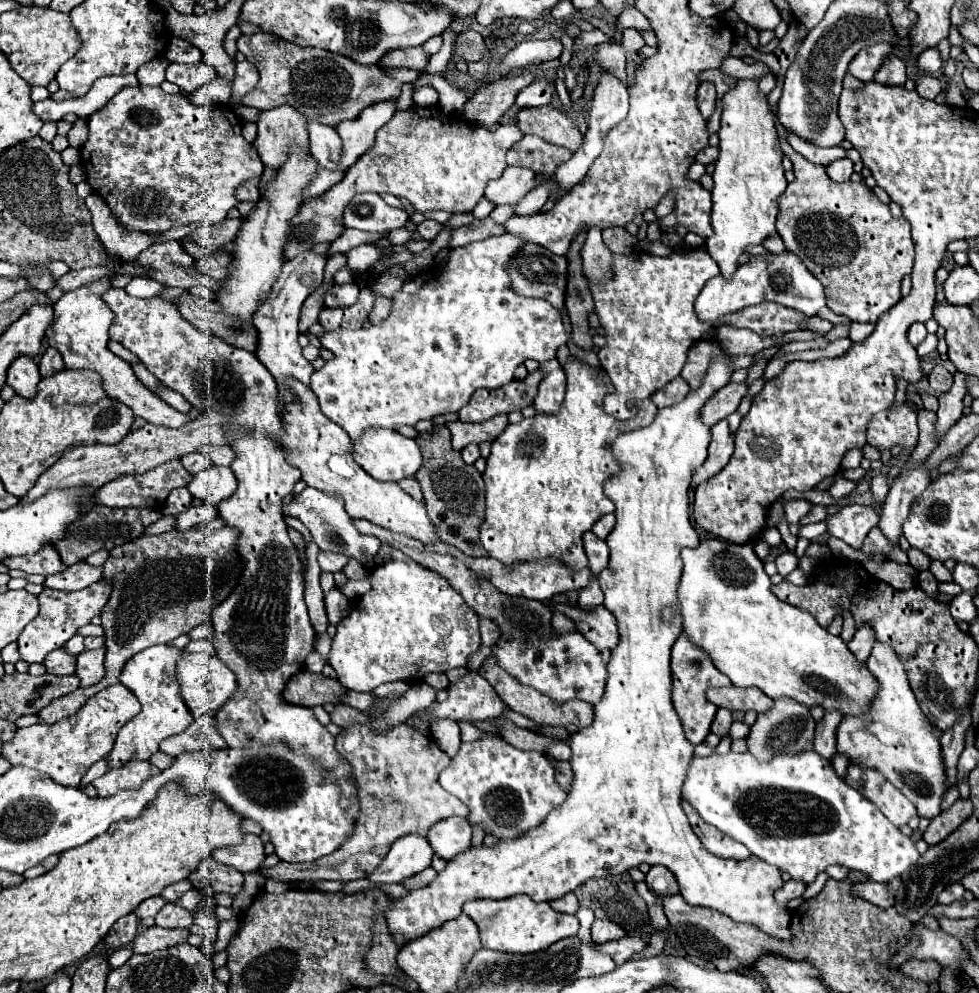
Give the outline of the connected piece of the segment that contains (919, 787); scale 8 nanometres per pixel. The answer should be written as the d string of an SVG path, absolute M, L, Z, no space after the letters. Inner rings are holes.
M876 642L866 666L878 680L880 688L870 714L862 718L850 716L840 722L836 730L836 750L860 768L882 772L882 776L916 806L918 816L934 818L940 814L940 800L948 790L940 756L940 740L930 732L926 716L918 708L914 692L908 686L904 666L894 648L884 642Z

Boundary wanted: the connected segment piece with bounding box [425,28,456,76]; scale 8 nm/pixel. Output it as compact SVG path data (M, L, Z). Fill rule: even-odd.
M447 28L443 33L443 45L441 49L430 57L426 73L442 76L453 51L453 42L456 32L452 28Z

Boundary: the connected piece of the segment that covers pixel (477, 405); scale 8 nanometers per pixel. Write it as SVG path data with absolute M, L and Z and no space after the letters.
M540 370L528 372L524 380L512 380L498 390L476 390L470 402L458 412L462 422L484 422L496 414L510 414L530 406L536 398L538 384L544 378Z

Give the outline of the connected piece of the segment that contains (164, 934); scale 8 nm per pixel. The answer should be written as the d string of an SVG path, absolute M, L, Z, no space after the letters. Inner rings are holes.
M152 926L136 936L136 940L132 944L132 952L150 954L154 950L162 950L162 948L170 948L180 942L186 942L186 938L188 938L186 930L166 930L166 928Z

